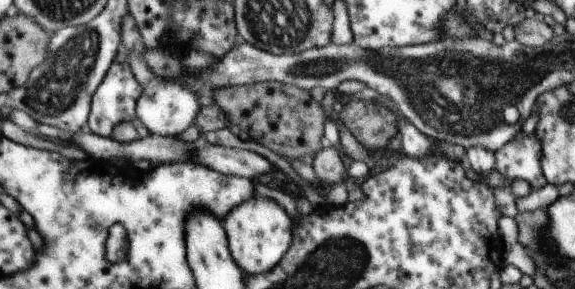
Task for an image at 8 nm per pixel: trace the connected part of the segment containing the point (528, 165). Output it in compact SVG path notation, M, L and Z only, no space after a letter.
M533 134L528 137L518 135L506 142L493 153L495 170L508 182L523 179L530 186L530 191L537 190L547 181L541 172L540 159L542 145Z

